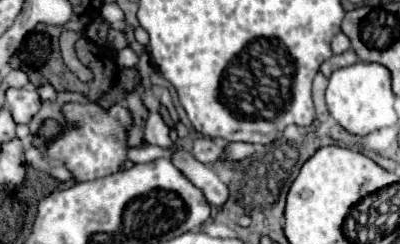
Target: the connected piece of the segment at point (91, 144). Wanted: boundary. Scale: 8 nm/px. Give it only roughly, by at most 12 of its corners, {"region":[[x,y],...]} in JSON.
{"region":[[121,103],[61,105],[47,145],[77,181],[127,161],[133,115]]}

